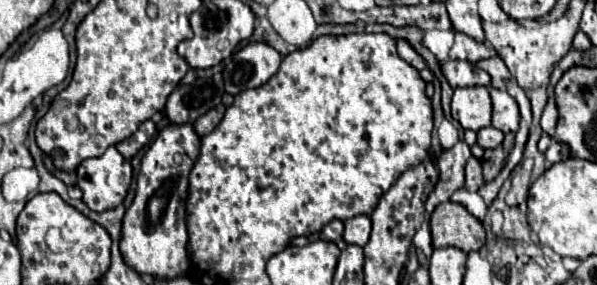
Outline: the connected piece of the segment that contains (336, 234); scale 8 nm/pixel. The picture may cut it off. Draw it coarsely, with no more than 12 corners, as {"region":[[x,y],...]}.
{"region":[[326,225],[320,231],[320,239],[338,243],[342,237],[340,225]]}

